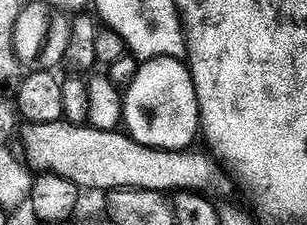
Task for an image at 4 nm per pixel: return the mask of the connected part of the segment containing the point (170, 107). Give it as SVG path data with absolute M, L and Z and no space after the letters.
M179 58L145 60L123 96L123 124L128 135L151 149L187 150L199 138L200 104L191 68Z

